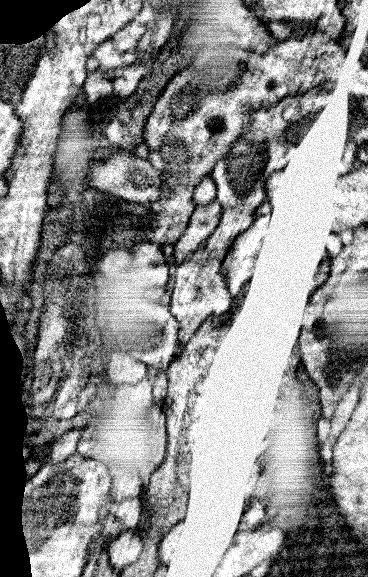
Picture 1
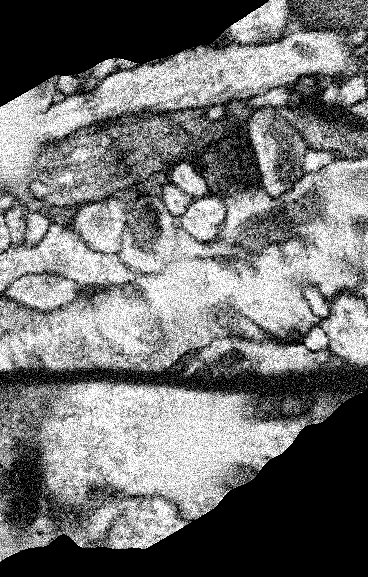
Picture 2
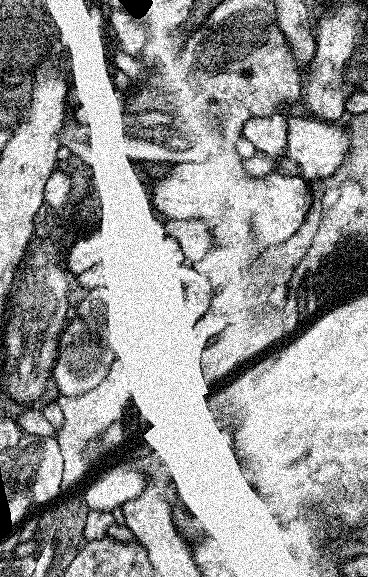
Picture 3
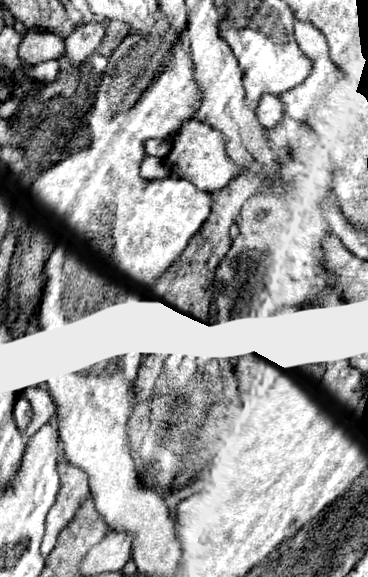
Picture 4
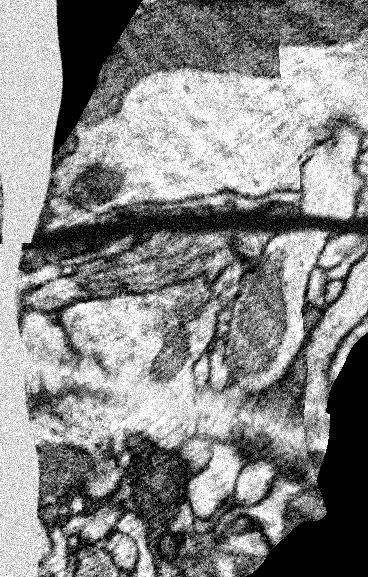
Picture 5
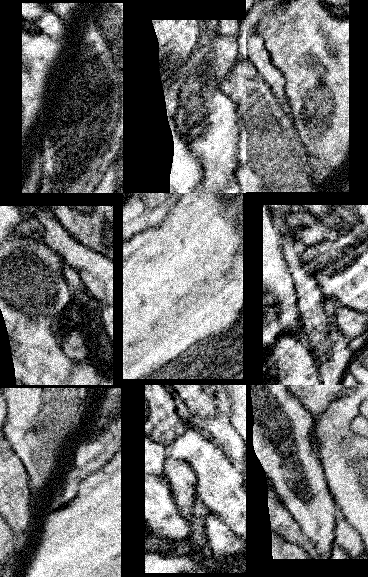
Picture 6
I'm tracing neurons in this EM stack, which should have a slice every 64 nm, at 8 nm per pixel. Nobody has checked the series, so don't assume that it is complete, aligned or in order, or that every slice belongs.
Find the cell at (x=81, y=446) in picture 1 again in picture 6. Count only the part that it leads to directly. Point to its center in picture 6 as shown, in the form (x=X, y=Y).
(x=229, y=24)

